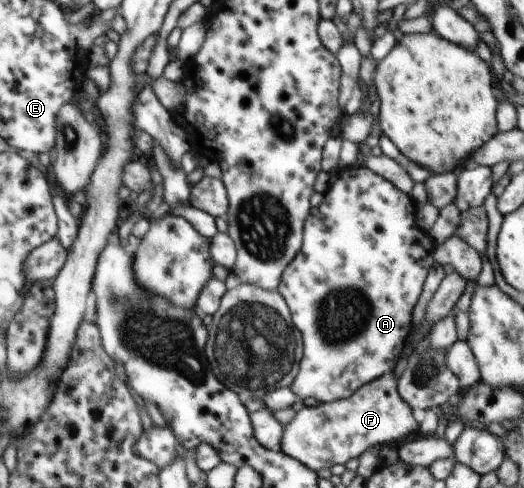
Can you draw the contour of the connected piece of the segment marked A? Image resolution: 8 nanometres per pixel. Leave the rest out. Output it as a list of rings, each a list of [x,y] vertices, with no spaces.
[[[353,166],[338,170],[337,176],[333,178],[329,188],[324,193],[324,199],[317,207],[310,209],[308,217],[304,221],[303,226],[303,241],[300,251],[290,261],[290,264],[284,269],[278,285],[277,291],[284,297],[288,305],[292,323],[301,334],[303,340],[303,357],[300,361],[298,375],[289,389],[294,391],[295,395],[301,400],[316,399],[321,403],[331,403],[337,400],[344,400],[351,397],[362,385],[370,383],[386,373],[391,373],[397,365],[398,359],[401,357],[401,352],[405,347],[405,342],[409,338],[409,334],[413,329],[413,310],[422,293],[423,285],[430,268],[435,265],[434,251],[436,244],[431,237],[426,234],[416,224],[414,201],[386,181],[384,177],[378,176],[374,171],[364,166]]]

